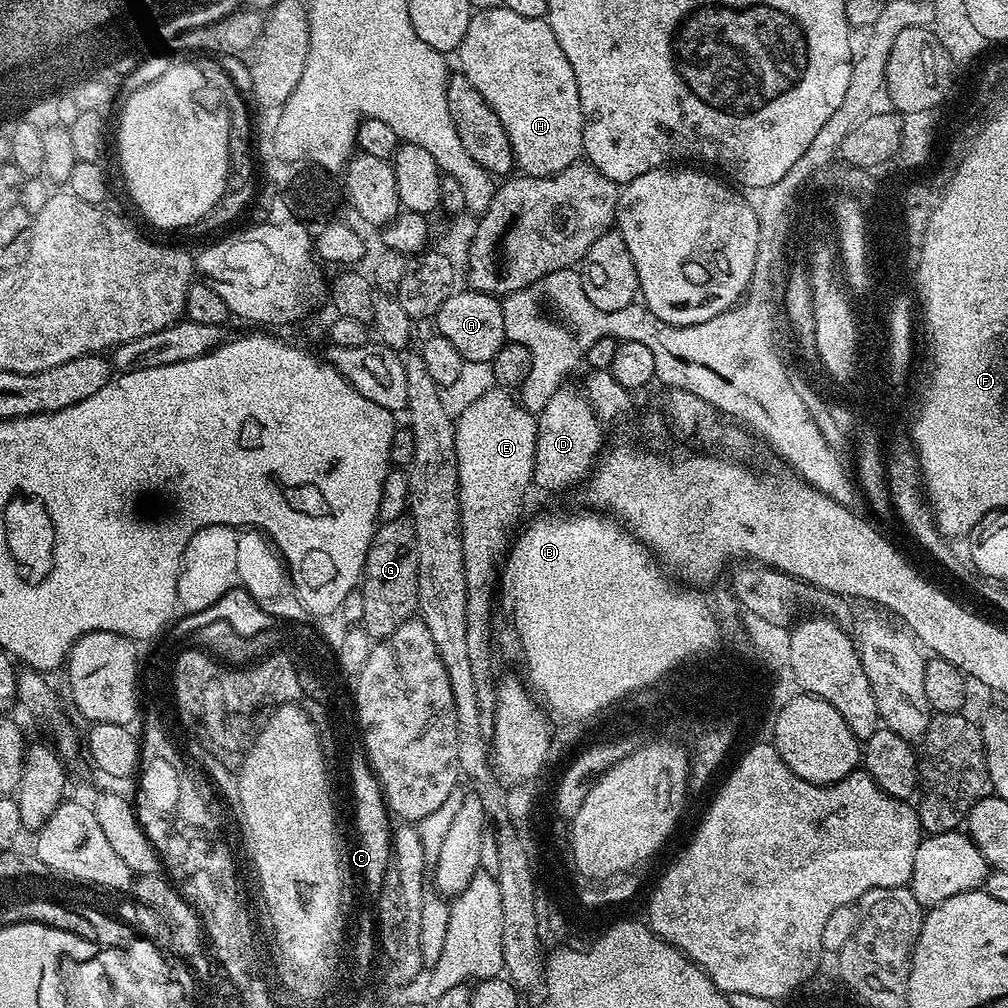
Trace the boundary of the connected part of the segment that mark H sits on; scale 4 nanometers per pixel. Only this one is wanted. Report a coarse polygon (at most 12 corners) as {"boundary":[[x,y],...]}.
{"boundary":[[473,11],[459,71],[516,168],[584,150],[578,82],[547,19]]}

